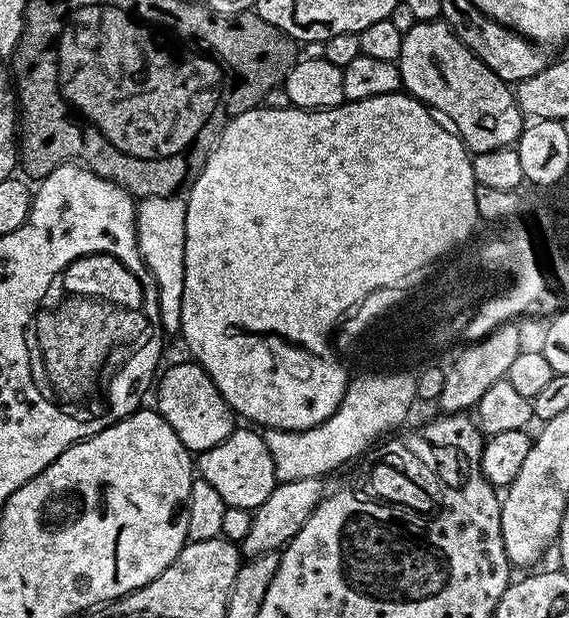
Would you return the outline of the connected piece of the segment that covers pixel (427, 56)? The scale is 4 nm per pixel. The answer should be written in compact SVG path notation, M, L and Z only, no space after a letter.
M420 20L412 30L402 33L400 58L396 63L403 89L449 121L471 153L508 148L517 141L524 117L511 85L492 74L492 70L456 38L445 20Z

